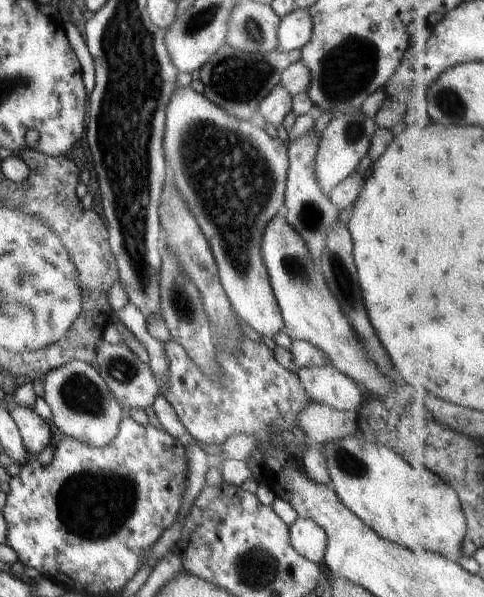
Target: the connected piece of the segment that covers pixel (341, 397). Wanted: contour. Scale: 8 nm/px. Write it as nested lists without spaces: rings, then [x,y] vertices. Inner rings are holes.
[[[330,365],[300,368],[296,374],[310,401],[339,411],[357,411],[364,391],[348,376]]]

